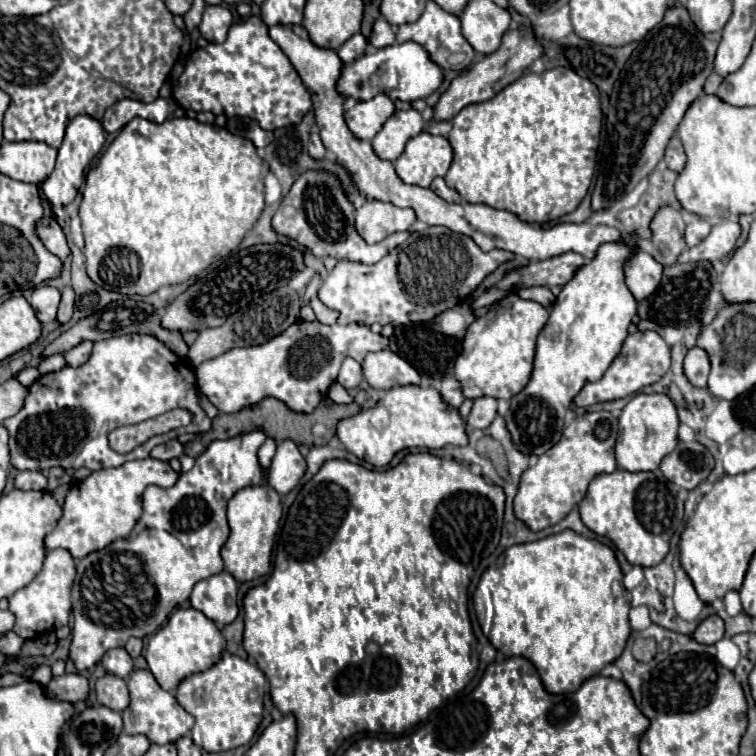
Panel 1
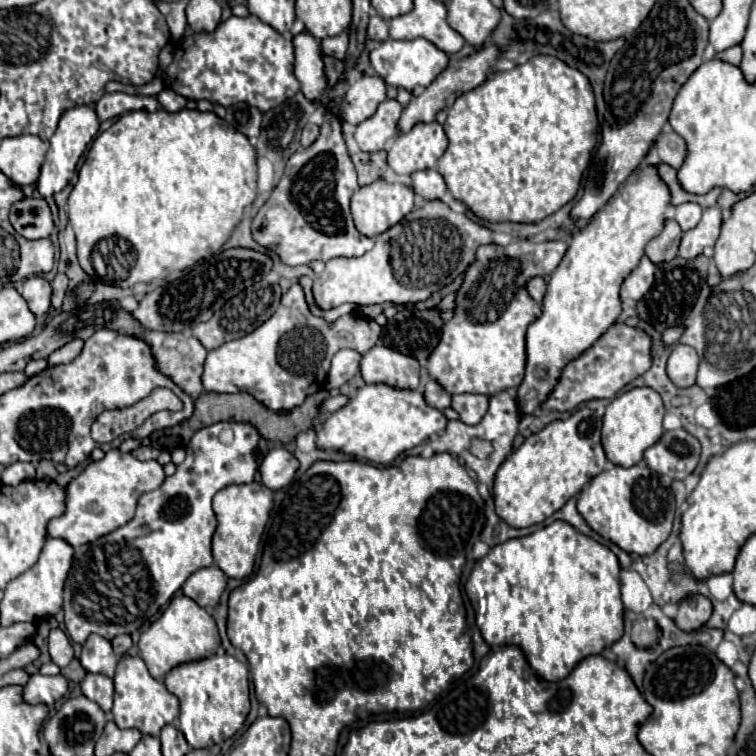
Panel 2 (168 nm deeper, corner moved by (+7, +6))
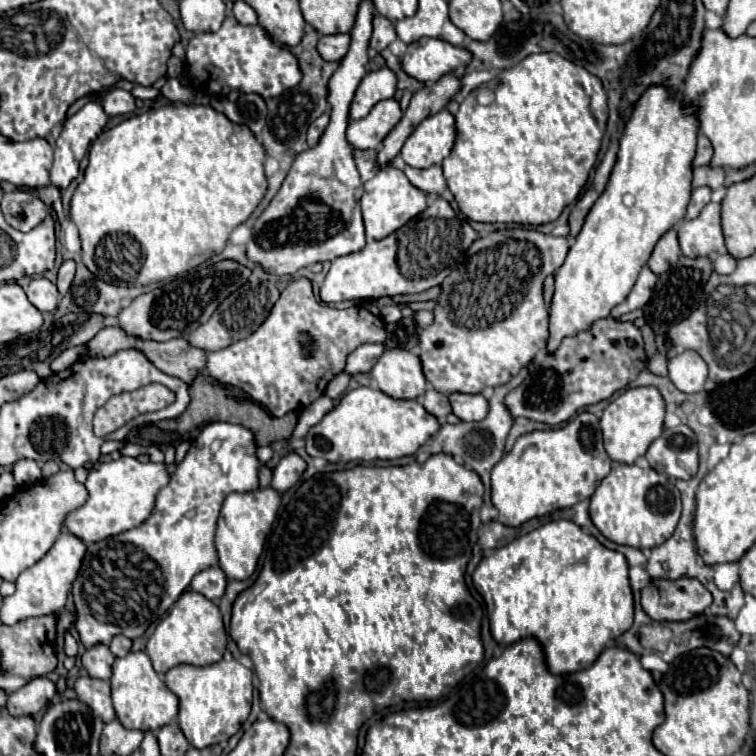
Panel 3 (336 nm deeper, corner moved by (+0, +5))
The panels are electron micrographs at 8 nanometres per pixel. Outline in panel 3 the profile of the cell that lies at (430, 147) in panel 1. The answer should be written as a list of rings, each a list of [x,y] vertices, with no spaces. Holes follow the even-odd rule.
[[[441,109],[437,115],[423,119],[407,137],[401,157],[417,169],[441,165],[455,143],[455,135],[455,117],[447,109]]]

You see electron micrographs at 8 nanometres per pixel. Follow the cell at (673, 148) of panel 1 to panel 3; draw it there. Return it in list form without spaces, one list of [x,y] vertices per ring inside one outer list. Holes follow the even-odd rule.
[[[699,133],[697,135],[697,155],[693,159],[693,167],[699,167],[699,165],[709,165],[711,163],[711,157],[713,157],[713,147],[711,147],[711,141]]]

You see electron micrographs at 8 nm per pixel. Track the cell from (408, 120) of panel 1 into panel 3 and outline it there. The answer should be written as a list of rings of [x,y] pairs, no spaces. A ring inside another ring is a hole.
[[[395,99],[379,101],[367,117],[349,121],[347,141],[355,149],[373,149],[377,151],[385,139],[385,135],[399,123],[401,109]]]

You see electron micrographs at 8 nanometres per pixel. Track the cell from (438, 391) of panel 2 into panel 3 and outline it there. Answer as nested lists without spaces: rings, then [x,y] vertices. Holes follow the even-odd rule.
[[[433,387],[427,389],[427,393],[425,393],[423,399],[421,399],[421,405],[425,407],[427,413],[431,413],[433,417],[437,417],[437,421],[441,421],[441,423],[443,423],[445,417],[451,413],[451,407],[449,407],[449,399],[447,399],[447,395],[435,391]]]

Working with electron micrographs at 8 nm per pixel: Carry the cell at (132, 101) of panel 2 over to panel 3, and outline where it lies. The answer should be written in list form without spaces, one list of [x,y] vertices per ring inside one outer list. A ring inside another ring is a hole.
[[[113,89],[103,99],[103,109],[107,115],[125,115],[135,111],[135,97],[125,89]]]

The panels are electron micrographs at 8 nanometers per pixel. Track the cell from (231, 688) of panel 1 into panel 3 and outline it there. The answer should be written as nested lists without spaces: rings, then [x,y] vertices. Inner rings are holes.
[[[229,651],[225,652],[221,661],[207,667],[177,665],[165,673],[163,681],[179,697],[177,723],[187,741],[197,749],[227,741],[241,729],[241,725],[249,717],[253,697],[253,673],[251,669],[243,667]]]

